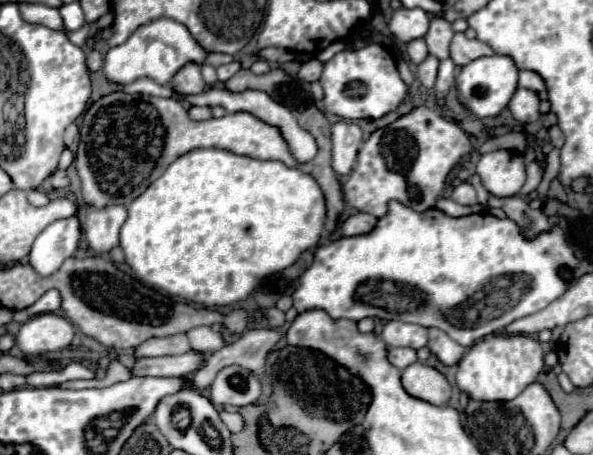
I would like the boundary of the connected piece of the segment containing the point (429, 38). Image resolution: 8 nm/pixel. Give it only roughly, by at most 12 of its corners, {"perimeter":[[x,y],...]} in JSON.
{"perimeter":[[433,16],[423,40],[429,54],[449,56],[453,28],[443,16]]}

